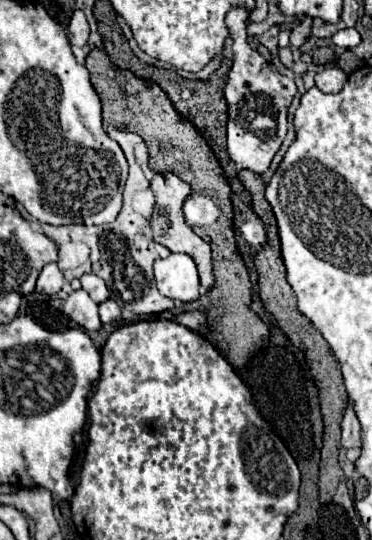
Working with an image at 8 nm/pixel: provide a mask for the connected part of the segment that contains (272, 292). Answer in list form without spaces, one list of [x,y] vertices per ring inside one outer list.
[[[241,170],[239,172],[239,180],[243,182],[243,186],[251,192],[253,196],[253,210],[257,212],[257,216],[263,220],[265,228],[267,228],[267,244],[263,246],[263,250],[259,250],[257,258],[255,258],[255,266],[259,272],[259,288],[261,288],[261,300],[263,306],[269,314],[275,316],[279,328],[285,332],[285,336],[307,356],[307,364],[311,368],[311,374],[317,382],[319,388],[319,398],[321,398],[321,414],[323,414],[323,424],[325,424],[325,434],[323,434],[323,450],[321,450],[321,470],[319,470],[319,500],[323,504],[331,502],[341,478],[343,478],[343,470],[339,466],[339,440],[341,440],[341,420],[343,420],[343,410],[347,406],[347,392],[345,392],[345,384],[343,384],[343,374],[339,368],[337,358],[333,356],[329,344],[325,342],[325,338],[321,336],[321,332],[297,310],[297,298],[293,294],[293,288],[287,282],[285,276],[285,264],[281,260],[281,242],[277,236],[277,222],[273,216],[273,210],[269,208],[269,202],[263,198],[265,192],[265,182],[261,180],[259,174],[249,172],[249,170]]]

